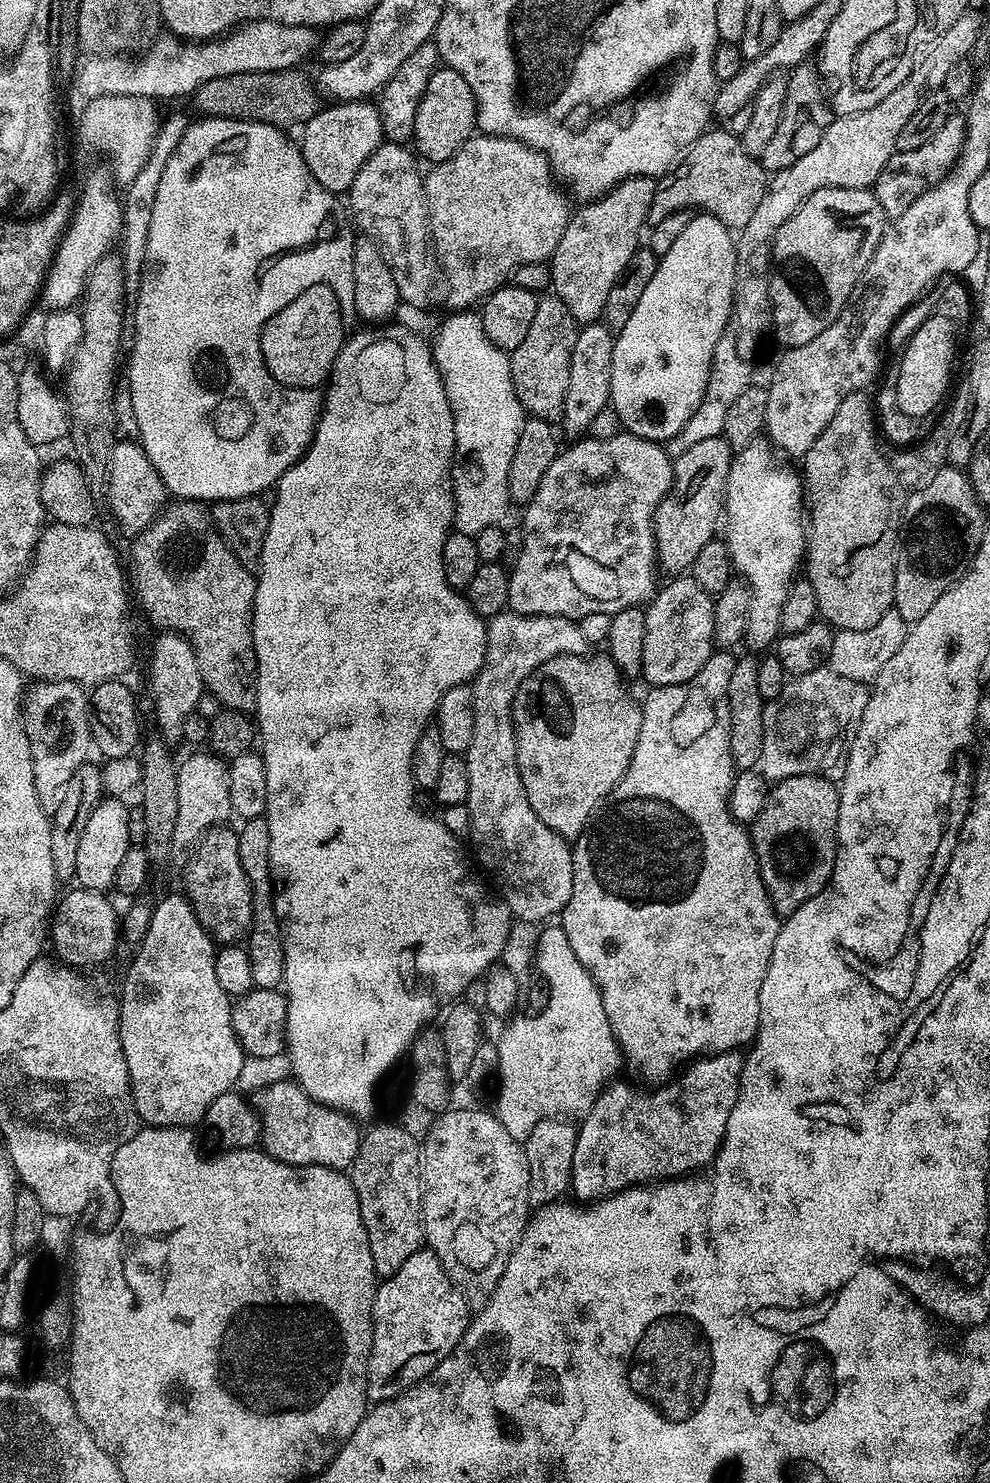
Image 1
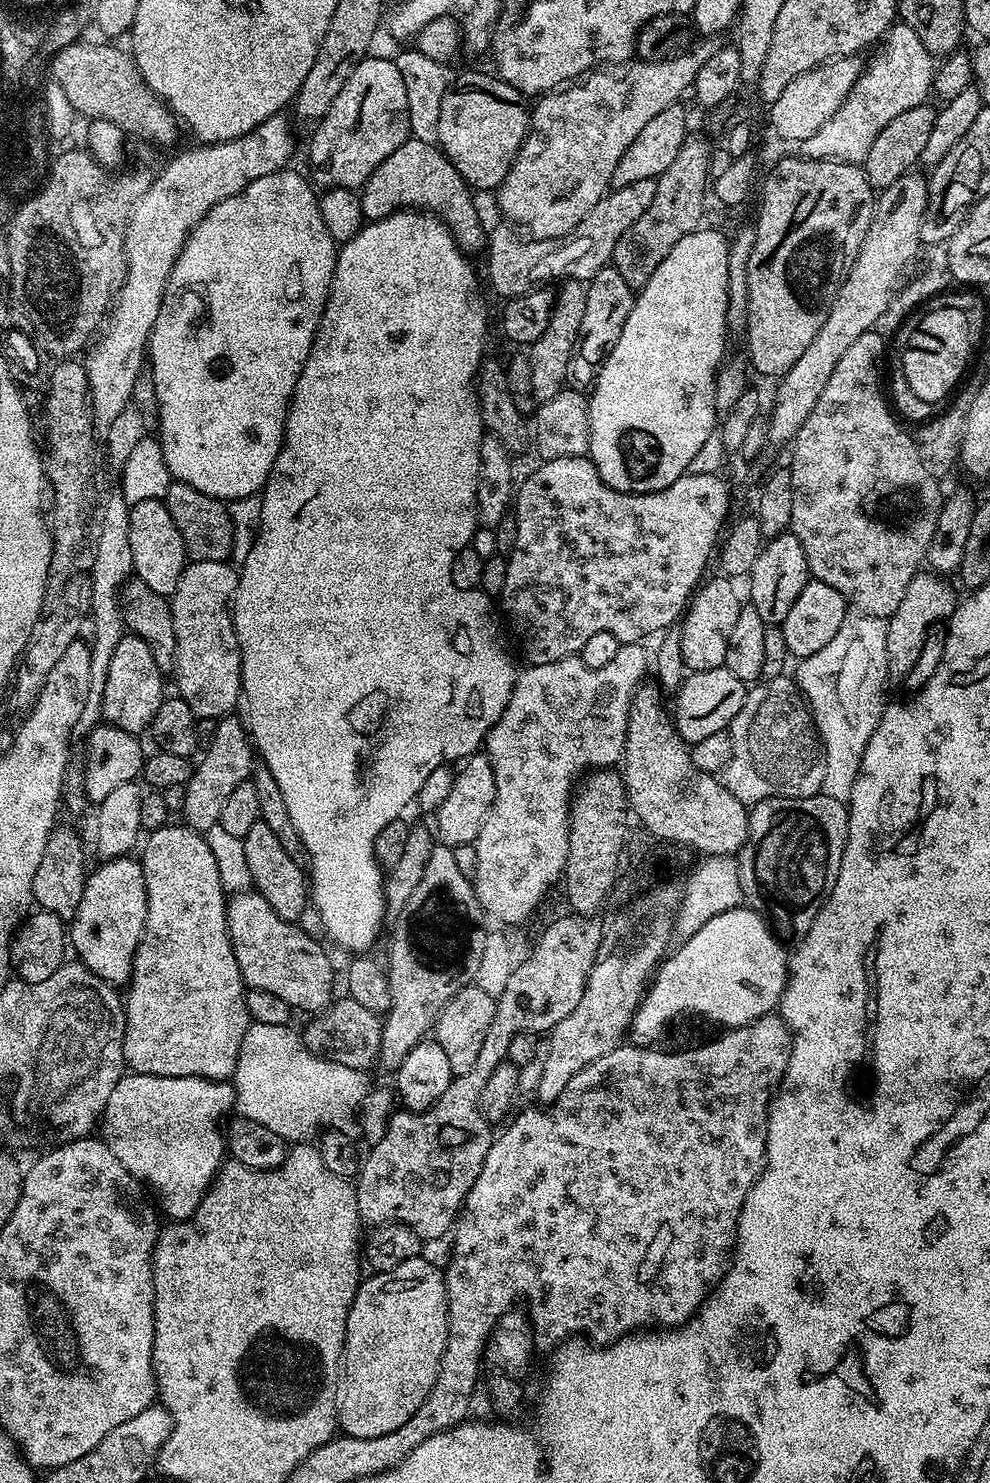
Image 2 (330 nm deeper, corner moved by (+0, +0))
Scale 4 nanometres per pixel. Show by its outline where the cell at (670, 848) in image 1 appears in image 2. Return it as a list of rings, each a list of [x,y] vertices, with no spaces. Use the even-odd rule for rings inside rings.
[[[728,668],[688,672],[680,687],[674,692],[674,723],[678,734],[685,744],[691,746],[702,742],[702,738],[710,738],[710,734],[725,731],[738,714],[738,710],[742,710],[745,695],[745,681],[734,678],[734,674],[730,674]]]

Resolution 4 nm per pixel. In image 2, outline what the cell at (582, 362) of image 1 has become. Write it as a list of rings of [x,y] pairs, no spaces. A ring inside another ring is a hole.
[[[611,266],[598,270],[598,274],[587,281],[586,287],[586,311],[582,318],[582,330],[578,330],[578,338],[572,350],[567,387],[575,392],[588,394],[596,387],[600,367],[604,365],[605,358],[610,350],[614,350],[618,337],[622,335],[622,326],[626,326],[626,318],[630,318],[630,310],[636,298],[626,278],[622,278],[622,274],[618,274],[618,270]]]

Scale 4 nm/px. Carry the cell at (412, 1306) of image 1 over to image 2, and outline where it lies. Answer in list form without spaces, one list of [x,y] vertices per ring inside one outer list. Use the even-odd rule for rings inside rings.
[[[423,1255],[415,1256],[394,1266],[394,1270],[369,1275],[369,1280],[368,1277],[361,1279],[360,1289],[356,1292],[354,1302],[350,1306],[350,1314],[346,1318],[346,1334],[344,1335],[344,1358],[338,1389],[338,1428],[343,1435],[369,1440],[382,1438],[382,1434],[390,1434],[390,1430],[398,1430],[398,1426],[406,1426],[406,1422],[410,1422],[412,1415],[420,1409],[438,1378],[440,1359],[448,1341],[448,1291],[444,1285],[444,1272],[436,1269],[430,1261],[424,1259]]]

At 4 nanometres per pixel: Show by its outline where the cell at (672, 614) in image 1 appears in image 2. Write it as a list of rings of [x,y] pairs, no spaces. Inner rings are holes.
[[[705,579],[692,593],[688,607],[678,624],[682,658],[688,672],[701,672],[724,667],[726,658],[726,645],[730,643],[730,633],[738,619],[742,607],[742,596],[736,593],[736,588],[731,579],[720,580]]]

